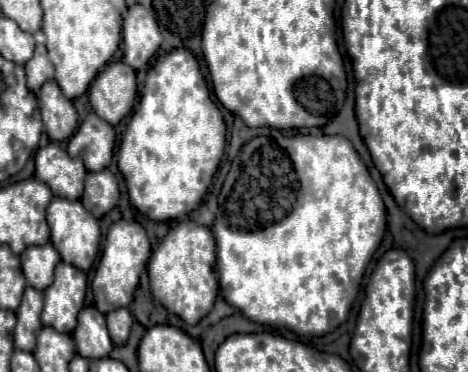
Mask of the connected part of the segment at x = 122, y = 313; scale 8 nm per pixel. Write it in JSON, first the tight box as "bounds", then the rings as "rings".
{"bounds":[106,308,132,344],"rings":[[[118,308],[106,314],[106,324],[110,328],[110,338],[114,344],[124,344],[128,340],[130,334],[130,326],[132,326],[132,314],[128,308]]]}

